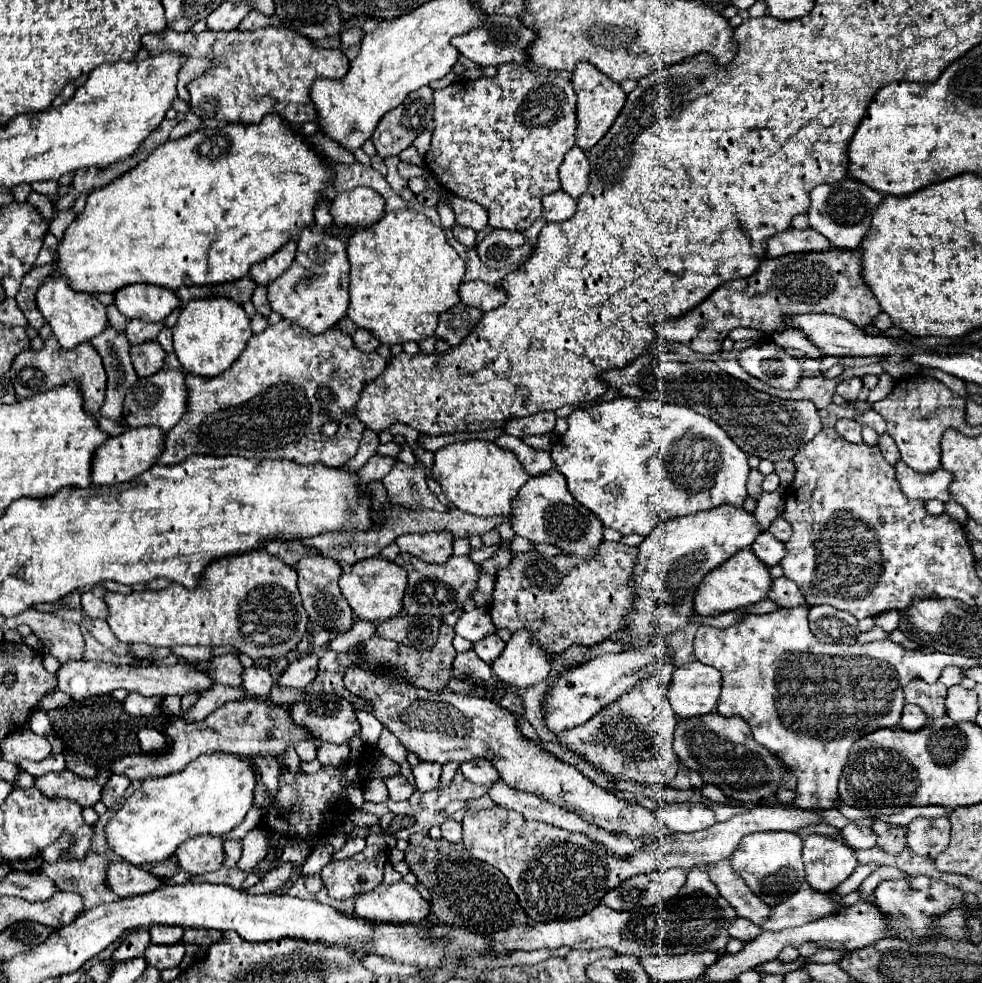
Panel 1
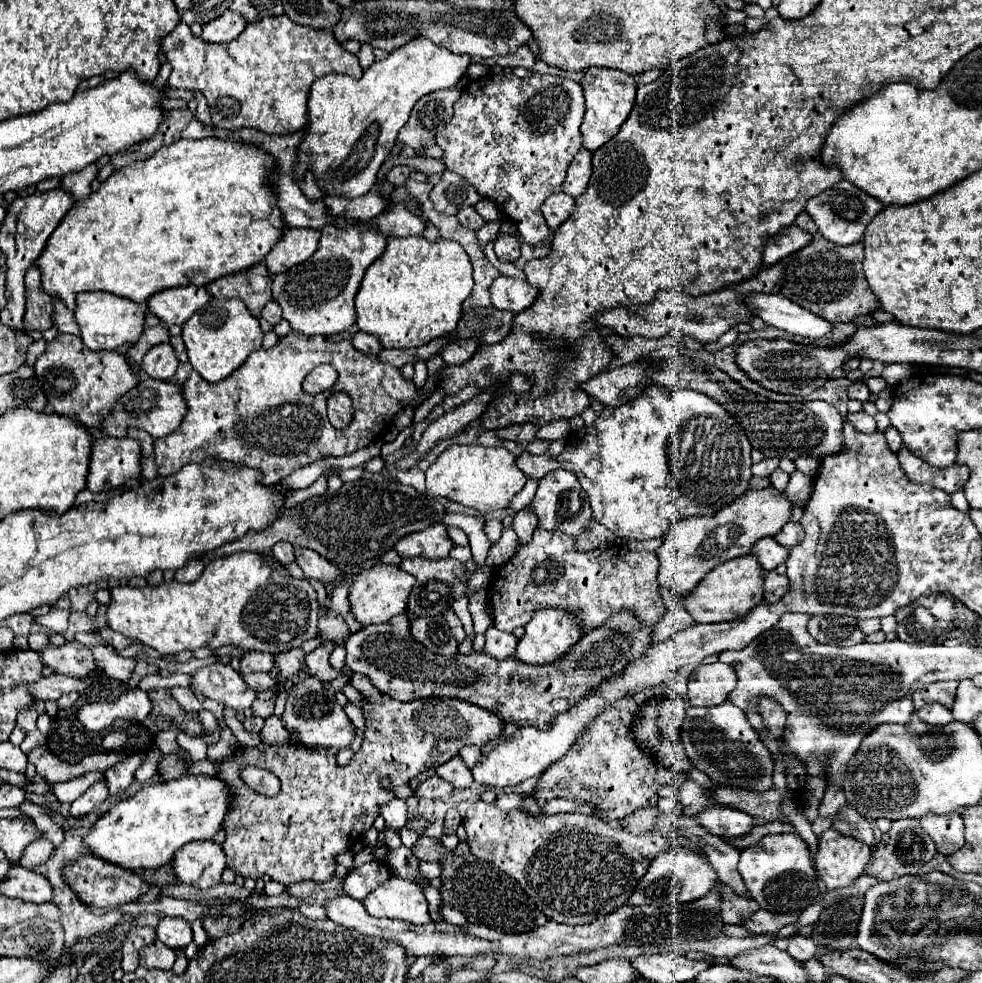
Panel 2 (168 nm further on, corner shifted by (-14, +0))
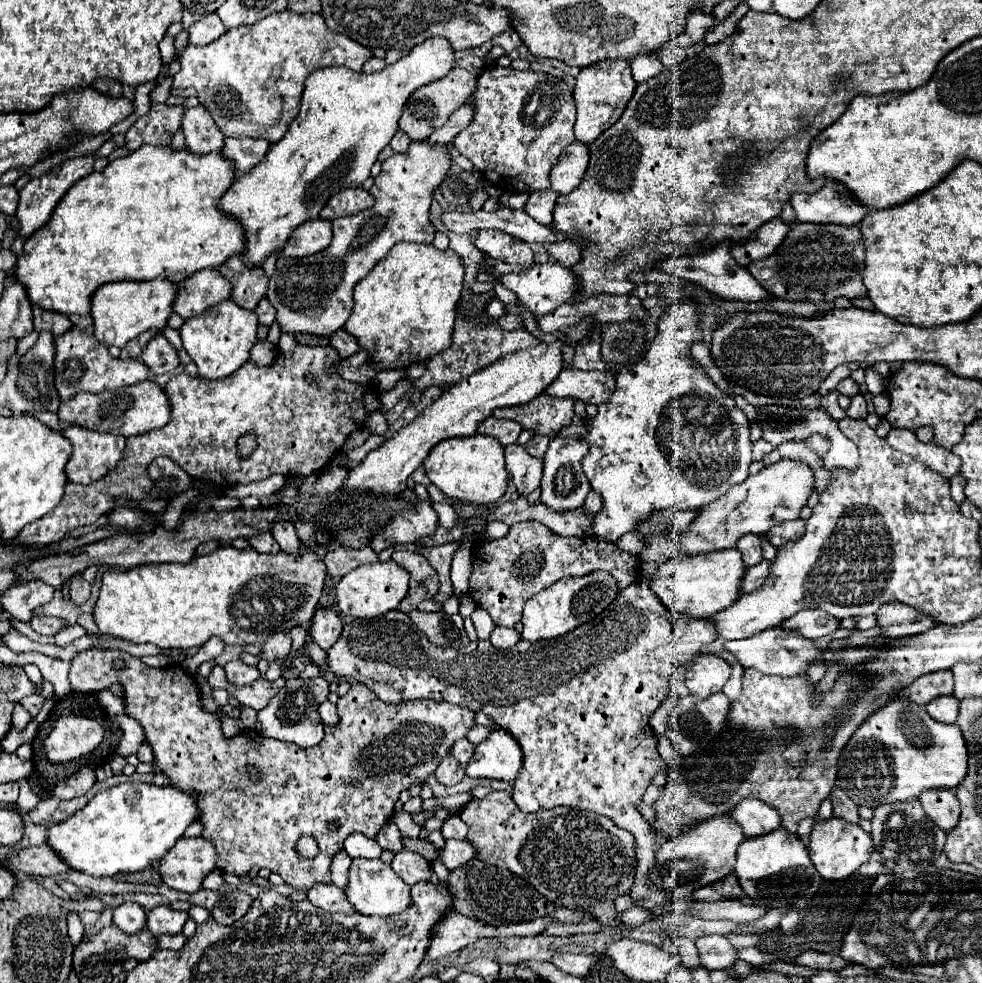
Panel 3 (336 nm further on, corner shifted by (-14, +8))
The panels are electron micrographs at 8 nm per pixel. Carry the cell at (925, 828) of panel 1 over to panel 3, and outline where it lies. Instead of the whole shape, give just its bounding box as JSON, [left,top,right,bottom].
[920,792,960,832]

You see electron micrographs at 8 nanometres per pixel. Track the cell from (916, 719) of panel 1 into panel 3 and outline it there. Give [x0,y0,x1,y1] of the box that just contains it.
[926,696,958,724]

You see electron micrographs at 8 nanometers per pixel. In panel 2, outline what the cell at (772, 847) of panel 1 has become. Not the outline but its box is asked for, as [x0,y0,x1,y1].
[738,834,818,912]

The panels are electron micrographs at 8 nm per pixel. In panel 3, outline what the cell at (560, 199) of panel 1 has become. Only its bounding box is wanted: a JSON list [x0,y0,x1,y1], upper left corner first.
[524,190,560,226]

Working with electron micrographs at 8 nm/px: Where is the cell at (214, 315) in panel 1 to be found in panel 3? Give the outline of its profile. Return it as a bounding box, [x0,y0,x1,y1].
[180,300,258,380]

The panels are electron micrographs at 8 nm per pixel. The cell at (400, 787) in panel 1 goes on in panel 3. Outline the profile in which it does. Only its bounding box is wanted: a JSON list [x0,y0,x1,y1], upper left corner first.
[434,756,464,786]

